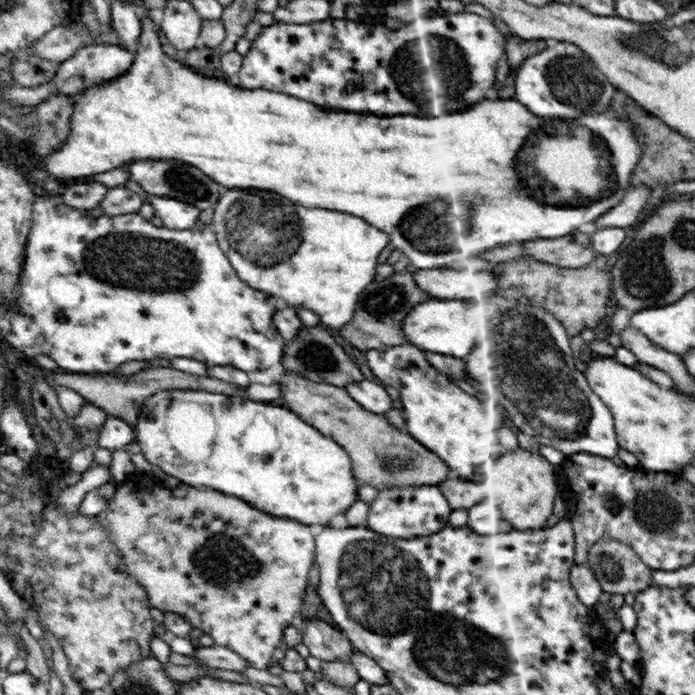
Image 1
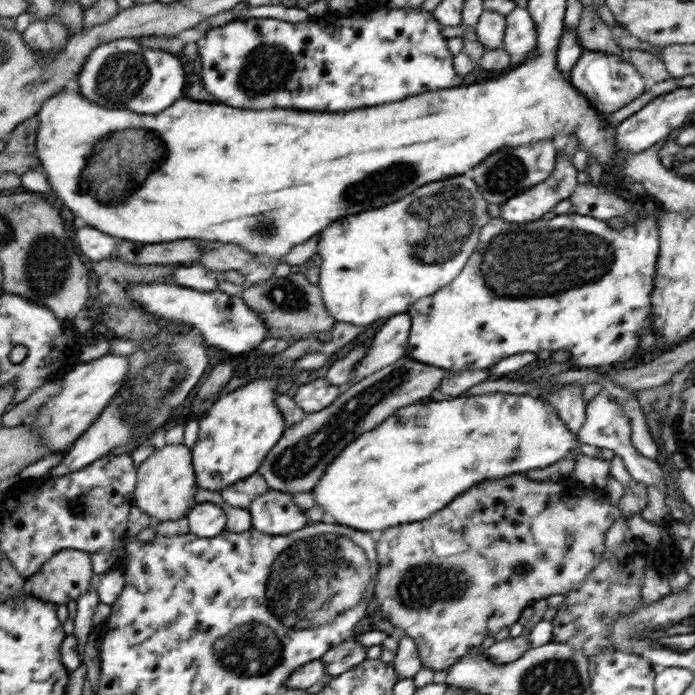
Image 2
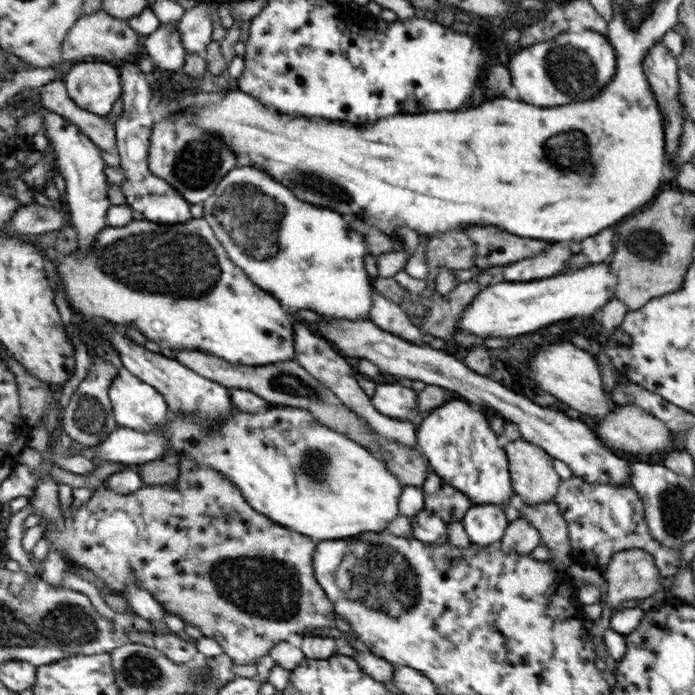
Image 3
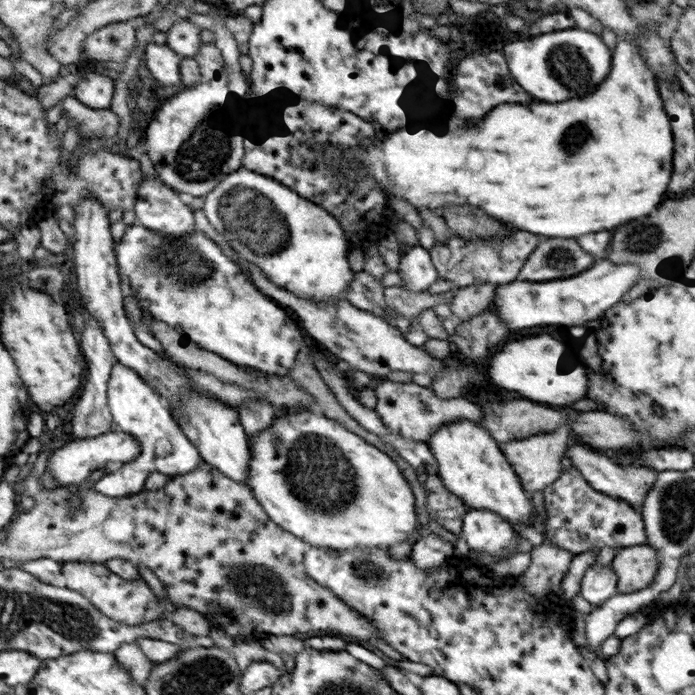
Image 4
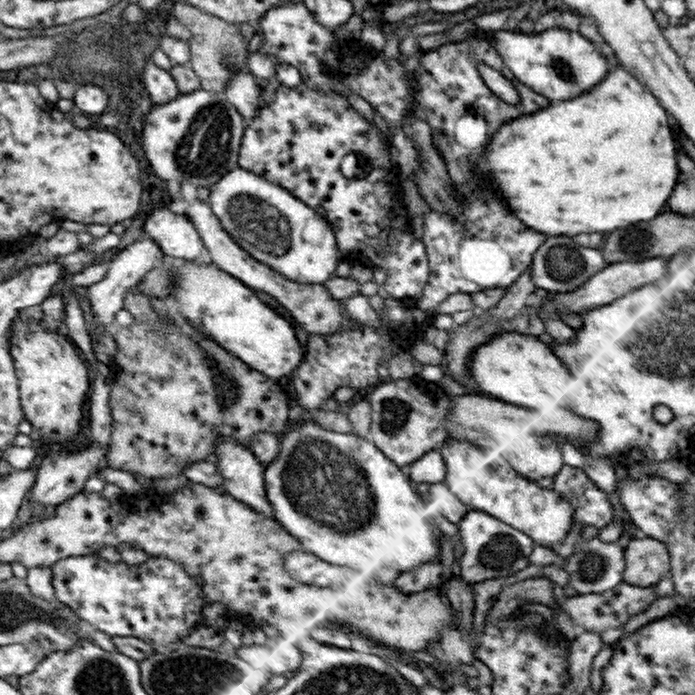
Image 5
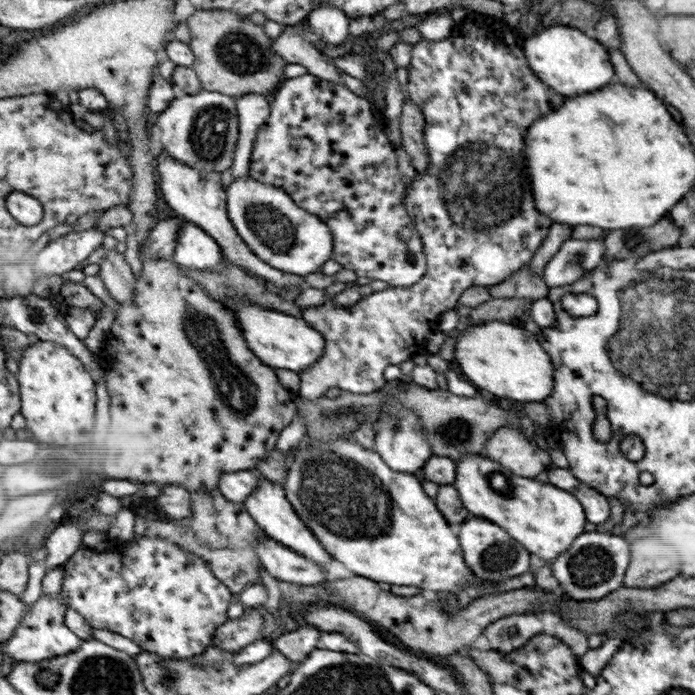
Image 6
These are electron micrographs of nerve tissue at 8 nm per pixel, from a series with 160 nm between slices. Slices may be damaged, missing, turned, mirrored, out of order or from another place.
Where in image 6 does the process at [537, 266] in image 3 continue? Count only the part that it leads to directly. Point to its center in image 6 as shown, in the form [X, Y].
[576, 257]

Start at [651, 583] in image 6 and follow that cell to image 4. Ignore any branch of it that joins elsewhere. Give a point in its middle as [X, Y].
[635, 567]

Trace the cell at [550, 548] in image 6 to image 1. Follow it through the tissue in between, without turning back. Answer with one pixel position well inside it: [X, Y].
[449, 422]

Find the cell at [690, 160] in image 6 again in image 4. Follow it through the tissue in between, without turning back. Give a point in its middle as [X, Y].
[515, 166]

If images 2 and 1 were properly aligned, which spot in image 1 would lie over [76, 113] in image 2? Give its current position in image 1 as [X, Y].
[617, 110]

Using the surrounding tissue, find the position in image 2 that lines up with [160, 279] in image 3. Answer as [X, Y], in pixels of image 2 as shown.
[534, 279]

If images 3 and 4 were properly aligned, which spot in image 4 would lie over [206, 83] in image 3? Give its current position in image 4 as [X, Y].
[206, 83]

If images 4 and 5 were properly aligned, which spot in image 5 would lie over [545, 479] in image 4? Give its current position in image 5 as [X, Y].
[547, 477]

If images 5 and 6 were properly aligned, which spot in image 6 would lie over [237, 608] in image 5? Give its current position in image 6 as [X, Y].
[239, 606]

